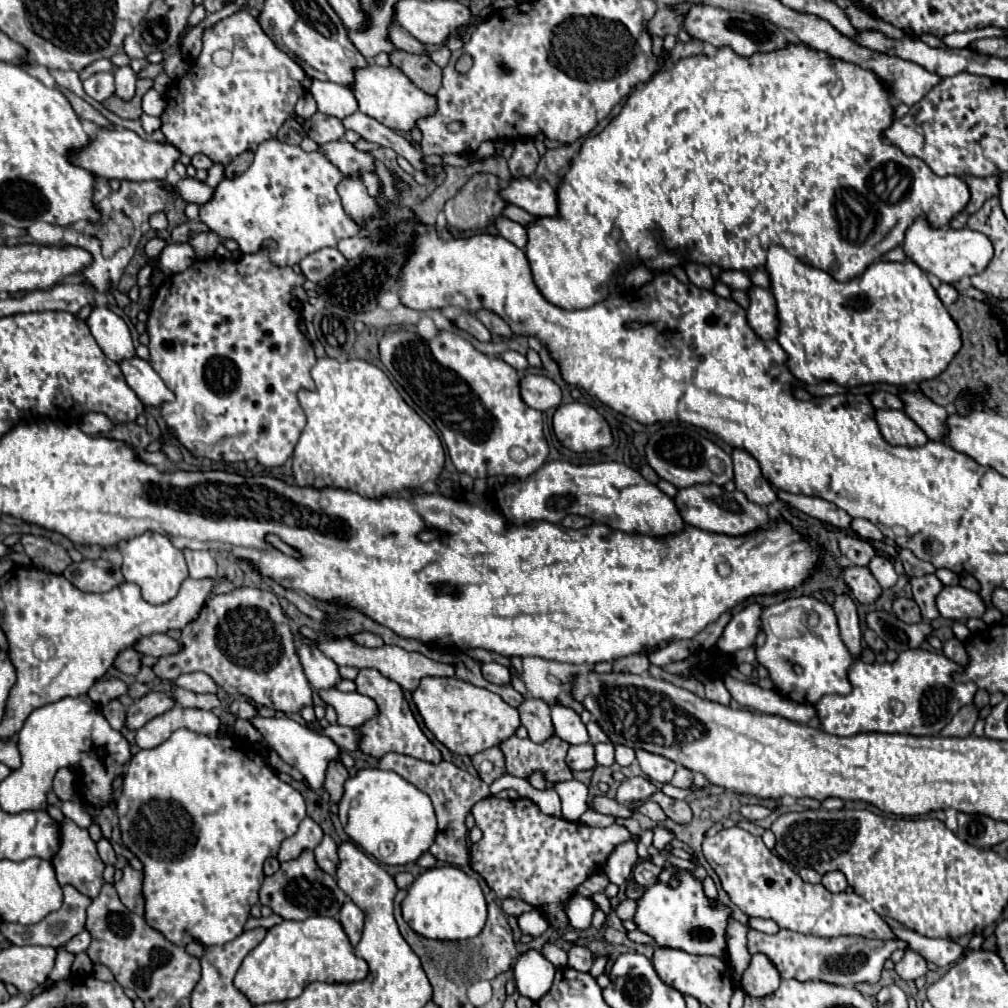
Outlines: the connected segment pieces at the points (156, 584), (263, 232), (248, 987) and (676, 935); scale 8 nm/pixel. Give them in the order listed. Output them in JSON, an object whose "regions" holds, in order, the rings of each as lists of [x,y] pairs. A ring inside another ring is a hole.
{"regions":[[[[145,532],[141,536],[135,536],[127,540],[125,546],[121,546],[121,572],[127,582],[135,582],[143,590],[143,598],[151,604],[163,604],[177,596],[181,582],[189,576],[187,564],[183,558],[183,552],[171,544],[171,540],[157,532]]],[[[273,138],[257,148],[253,164],[243,174],[233,180],[225,178],[219,182],[213,198],[205,206],[201,206],[199,220],[223,240],[235,240],[243,254],[259,252],[265,240],[273,240],[277,242],[277,246],[269,248],[269,260],[275,266],[295,266],[307,254],[317,252],[325,246],[337,246],[339,240],[351,238],[363,230],[365,224],[353,222],[353,218],[349,218],[349,214],[345,214],[341,206],[337,186],[343,180],[345,174],[341,174],[341,170],[337,170],[337,166],[333,166],[321,152],[305,152],[299,146],[291,146]]],[[[315,916],[301,922],[283,920],[267,930],[263,942],[245,956],[241,968],[237,970],[235,986],[249,998],[251,1004],[265,1004],[297,998],[307,982],[349,984],[365,980],[367,974],[369,964],[353,952],[341,924],[333,918]]],[[[665,864],[657,882],[649,886],[635,902],[637,912],[633,922],[637,924],[637,930],[653,938],[655,948],[675,948],[699,956],[727,956],[727,922],[733,916],[731,908],[719,900],[709,900],[693,870]],[[671,880],[677,880],[677,886],[671,886]]]]}

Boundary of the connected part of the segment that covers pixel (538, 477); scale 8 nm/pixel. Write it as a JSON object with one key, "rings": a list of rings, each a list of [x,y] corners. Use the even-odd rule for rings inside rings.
{"rings":[[[565,460],[545,462],[527,480],[507,482],[505,486],[501,486],[501,500],[497,502],[497,506],[507,520],[507,526],[523,526],[527,522],[537,522],[537,520],[559,524],[567,514],[579,514],[579,516],[589,516],[593,520],[599,520],[615,530],[623,530],[631,534],[665,536],[681,530],[685,524],[675,508],[675,502],[669,496],[665,496],[655,484],[649,484],[637,470],[621,462],[597,462],[597,464],[583,464],[583,466],[575,466]]]}

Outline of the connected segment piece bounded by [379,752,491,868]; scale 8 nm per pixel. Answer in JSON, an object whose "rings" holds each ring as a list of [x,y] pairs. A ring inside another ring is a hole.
{"rings":[[[397,752],[385,754],[379,760],[379,768],[397,772],[399,776],[415,784],[419,790],[423,790],[431,798],[435,812],[437,812],[437,822],[439,822],[439,834],[435,838],[435,844],[431,846],[431,854],[441,862],[449,862],[459,868],[467,866],[469,864],[469,848],[467,848],[469,830],[465,826],[465,818],[479,800],[485,800],[487,796],[491,796],[489,786],[479,776],[471,776],[467,770],[457,768],[453,762],[441,760],[439,764],[431,764],[431,762],[417,760],[413,756],[403,756]]]}

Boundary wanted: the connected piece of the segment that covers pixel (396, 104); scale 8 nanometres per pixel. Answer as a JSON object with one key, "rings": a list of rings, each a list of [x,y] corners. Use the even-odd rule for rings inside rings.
{"rings":[[[367,64],[363,68],[357,68],[353,72],[355,80],[351,84],[351,90],[359,102],[359,110],[381,124],[385,124],[391,130],[403,130],[409,132],[415,126],[415,120],[421,116],[429,116],[435,112],[437,102],[435,96],[423,94],[407,76],[403,70],[397,66],[377,66],[377,64]]]}

